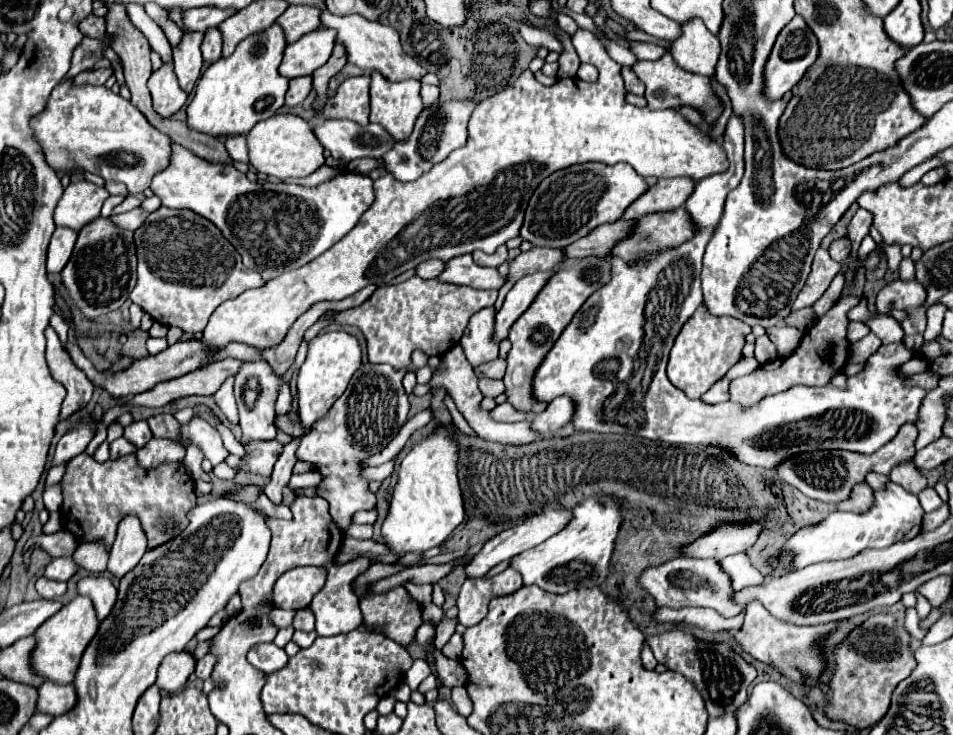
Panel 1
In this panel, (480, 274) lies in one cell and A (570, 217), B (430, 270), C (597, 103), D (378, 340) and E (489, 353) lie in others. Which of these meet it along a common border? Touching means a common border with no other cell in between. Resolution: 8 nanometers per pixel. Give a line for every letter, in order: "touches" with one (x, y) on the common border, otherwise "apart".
A: apart
B: touches (441, 270)
C: touches (458, 255)
D: touches (466, 285)
E: apart

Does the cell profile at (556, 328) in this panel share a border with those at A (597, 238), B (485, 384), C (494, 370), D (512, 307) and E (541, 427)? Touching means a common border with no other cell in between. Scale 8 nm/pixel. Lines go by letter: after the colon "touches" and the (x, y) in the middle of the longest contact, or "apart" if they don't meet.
A: touches (587, 256)
B: touches (504, 385)
C: touches (504, 369)
D: touches (529, 306)
E: touches (541, 412)

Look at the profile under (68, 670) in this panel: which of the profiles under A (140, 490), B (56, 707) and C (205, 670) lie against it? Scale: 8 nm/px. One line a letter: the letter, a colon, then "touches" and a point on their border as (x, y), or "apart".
A: apart
B: touches (58, 683)
C: apart

